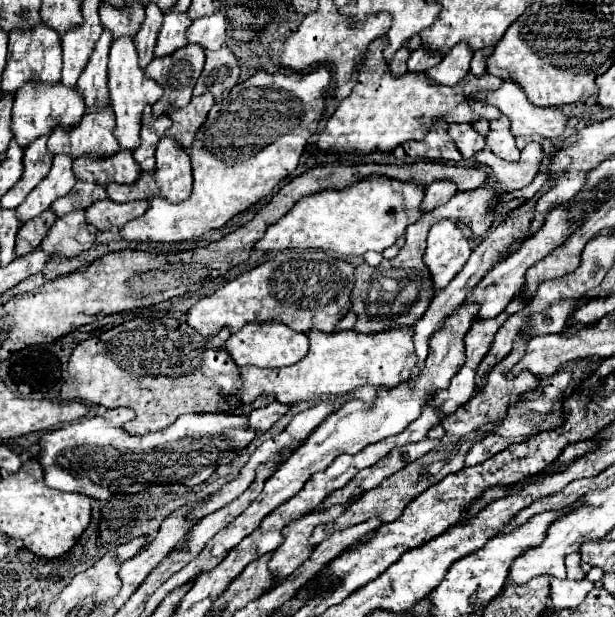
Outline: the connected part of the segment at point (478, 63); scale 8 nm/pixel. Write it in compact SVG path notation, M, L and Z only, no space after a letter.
M490 46L474 52L472 62L470 62L470 74L474 74L474 76L478 76L478 74L486 74L486 58L488 58L490 50L493 49L494 47Z

